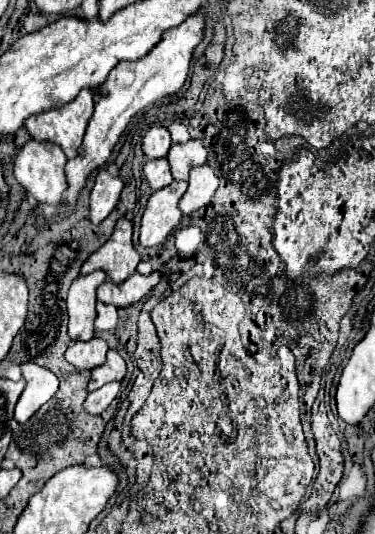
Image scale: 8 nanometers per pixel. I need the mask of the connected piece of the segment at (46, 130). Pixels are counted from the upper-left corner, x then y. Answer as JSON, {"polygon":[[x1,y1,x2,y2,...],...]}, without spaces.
{"polygon":[[82,90,72,102,30,116,24,126,34,140,50,140,58,144,68,158,78,154,88,120,94,112,90,90]]}

